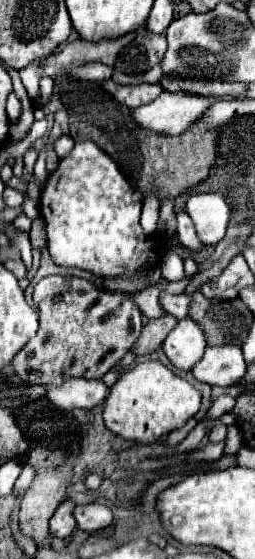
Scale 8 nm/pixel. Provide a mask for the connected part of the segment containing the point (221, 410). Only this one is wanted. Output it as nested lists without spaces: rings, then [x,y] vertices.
[[[221,395],[221,397],[217,397],[217,399],[213,401],[213,405],[211,405],[209,413],[207,413],[207,419],[219,419],[221,415],[229,413],[233,407],[235,407],[235,397],[231,397],[231,395]]]

